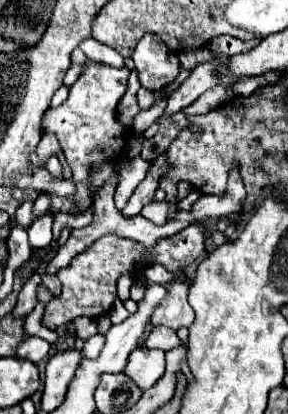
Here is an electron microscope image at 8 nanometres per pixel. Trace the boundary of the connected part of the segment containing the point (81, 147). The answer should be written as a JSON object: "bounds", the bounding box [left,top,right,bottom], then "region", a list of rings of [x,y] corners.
{"bounds":[42,66,130,212],"region":[[[102,66],[102,68],[86,68],[80,78],[70,86],[70,94],[68,100],[62,102],[58,108],[48,108],[44,114],[44,126],[42,132],[44,134],[56,134],[58,140],[62,142],[62,152],[66,156],[66,160],[72,166],[74,172],[74,182],[78,188],[76,194],[76,202],[70,200],[62,200],[58,196],[54,196],[54,202],[58,202],[58,212],[84,212],[90,206],[90,196],[86,192],[86,184],[88,184],[88,172],[92,168],[94,162],[100,160],[100,156],[106,156],[108,152],[114,150],[114,146],[122,144],[122,152],[126,152],[126,142],[122,142],[126,138],[126,130],[118,120],[116,108],[120,98],[126,92],[126,80],[128,80],[130,70],[128,68],[112,68],[112,66]]]}

